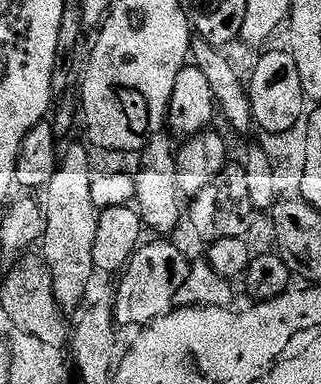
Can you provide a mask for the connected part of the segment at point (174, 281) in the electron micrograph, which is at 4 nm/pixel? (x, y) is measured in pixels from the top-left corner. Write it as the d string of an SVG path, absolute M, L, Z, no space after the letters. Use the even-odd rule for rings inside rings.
M168 239L154 240L158 241L139 246L119 278L116 299L112 301L117 326L145 327L156 318L165 317L173 310L176 293L189 275L191 262L182 255L179 247Z

